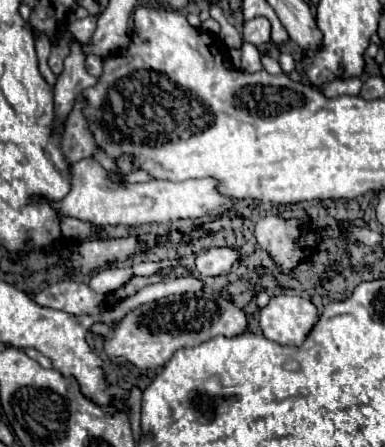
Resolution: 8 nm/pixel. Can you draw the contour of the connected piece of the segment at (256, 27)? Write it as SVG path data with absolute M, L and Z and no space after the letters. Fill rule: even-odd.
M257 17L243 22L243 42L251 42L255 46L267 44L271 40L271 24L265 17Z

